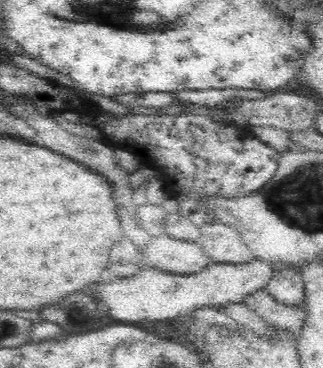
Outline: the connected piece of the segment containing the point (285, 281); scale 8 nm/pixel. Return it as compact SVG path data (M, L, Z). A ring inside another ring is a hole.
M289 267L282 275L275 275L266 290L278 303L294 307L302 307L305 303L303 278L296 267Z

